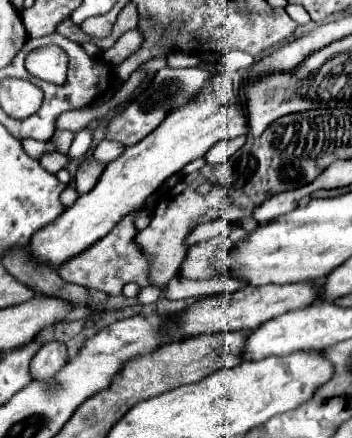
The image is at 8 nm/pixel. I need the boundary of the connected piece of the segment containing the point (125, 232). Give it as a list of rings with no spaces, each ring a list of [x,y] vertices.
[[[132,214],[124,216],[110,234],[106,234],[102,240],[98,240],[94,246],[84,250],[86,254],[76,256],[62,264],[58,268],[60,278],[64,278],[70,284],[78,284],[90,290],[100,290],[106,292],[108,296],[122,294],[124,284],[136,282],[138,286],[150,286],[150,270],[152,270],[152,260],[150,256],[136,244],[136,234],[138,230],[132,226]]]

